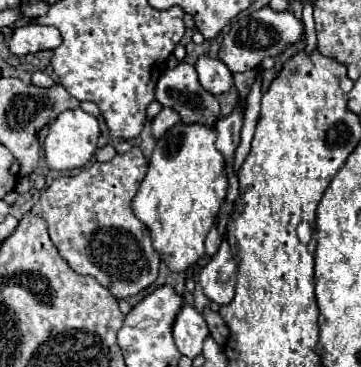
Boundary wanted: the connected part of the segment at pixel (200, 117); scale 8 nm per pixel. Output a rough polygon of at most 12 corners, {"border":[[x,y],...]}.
{"border":[[195,67],[161,75],[155,99],[185,125],[213,127],[217,97],[199,85]]}

